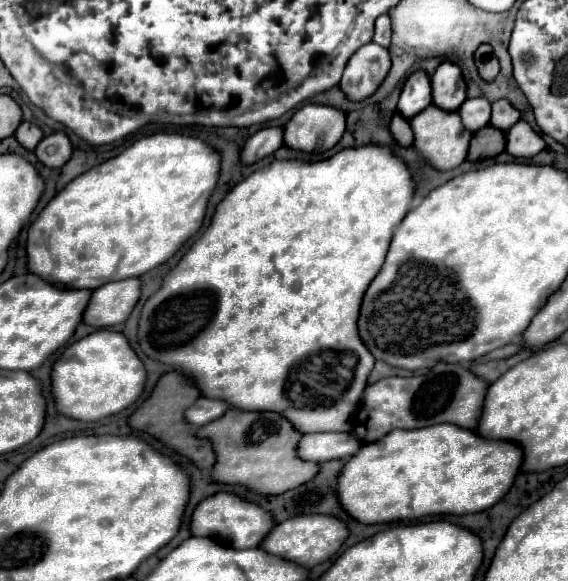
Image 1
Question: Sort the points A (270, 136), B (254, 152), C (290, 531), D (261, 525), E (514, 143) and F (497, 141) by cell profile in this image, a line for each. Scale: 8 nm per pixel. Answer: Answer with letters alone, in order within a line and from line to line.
A B
C
D
E
F

